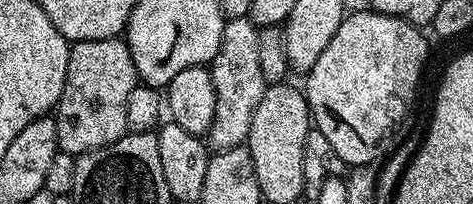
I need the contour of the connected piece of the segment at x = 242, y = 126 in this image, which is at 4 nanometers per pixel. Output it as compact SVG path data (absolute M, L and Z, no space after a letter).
M250 16L224 20L221 47L209 63L213 91L216 92L215 118L209 130L209 145L212 150L242 145L249 135L253 111L257 111L257 103L261 103L261 95L268 87L267 81L261 75L261 63L257 56L258 39L259 29Z

